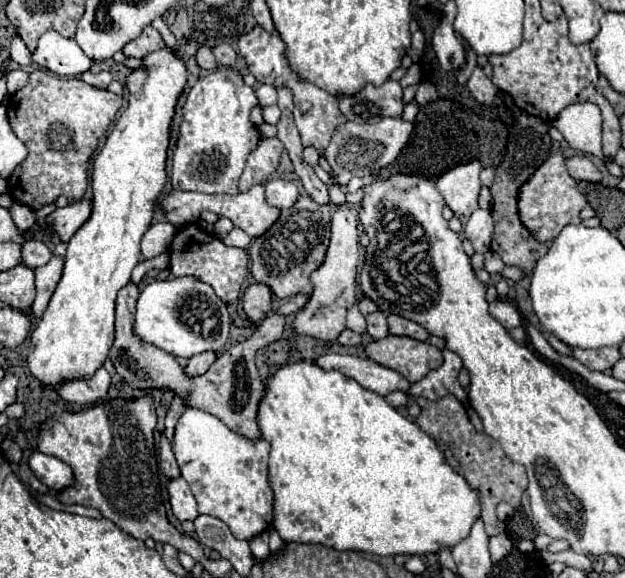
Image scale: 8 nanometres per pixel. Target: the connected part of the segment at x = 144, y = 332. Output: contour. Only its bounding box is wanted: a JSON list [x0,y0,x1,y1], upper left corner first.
[135,276,229,358]

